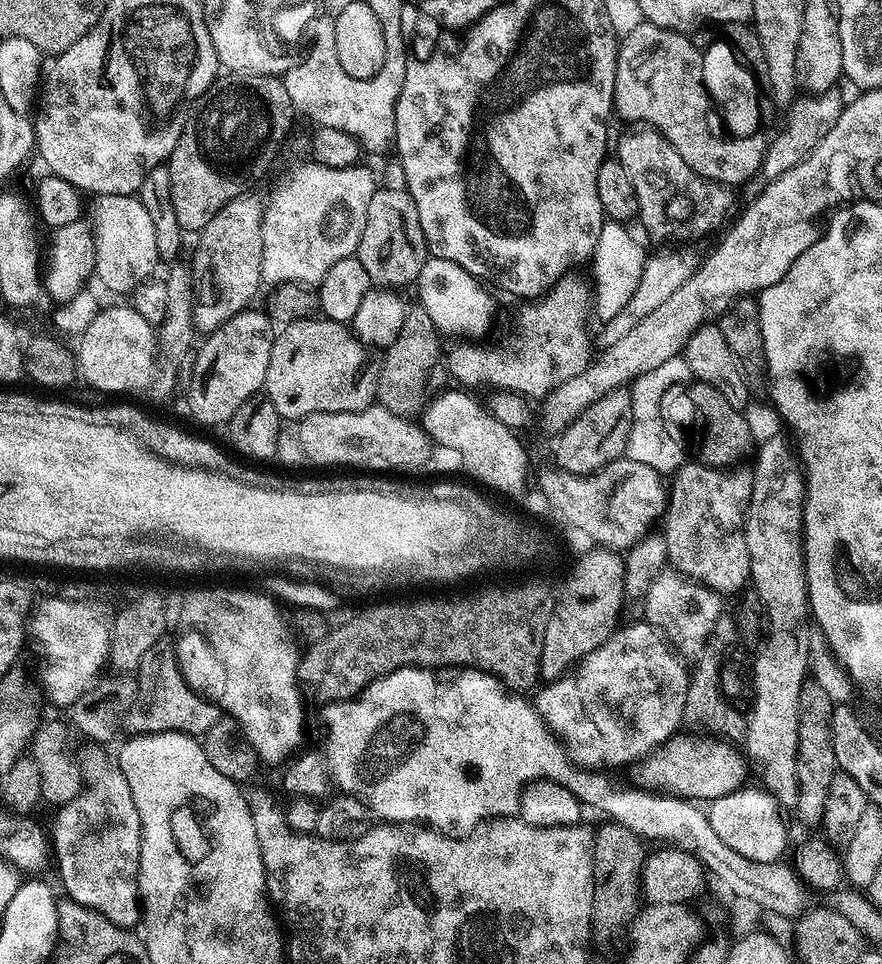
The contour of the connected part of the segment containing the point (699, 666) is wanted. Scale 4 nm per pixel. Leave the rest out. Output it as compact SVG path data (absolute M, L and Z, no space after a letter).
M722 612L716 620L716 628L711 632L710 638L704 644L700 653L697 653L695 657L695 664L692 665L688 686L686 692L686 706L684 707L684 719L686 724L696 726L698 730L704 731L709 735L723 738L725 741L732 743L733 745L740 746L747 741L748 734L748 721L747 717L741 712L741 714L726 700L722 692L722 662L724 656L728 652L728 646L734 646L738 641L736 623L734 623L734 617L731 613Z

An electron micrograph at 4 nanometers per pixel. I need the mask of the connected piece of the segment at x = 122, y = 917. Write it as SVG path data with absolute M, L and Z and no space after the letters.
M119 767L100 768L92 777L87 777L86 787L79 796L71 800L69 804L59 805L56 821L52 824L52 848L56 851L56 864L60 867L60 884L64 887L63 895L69 900L78 902L82 906L105 916L110 922L120 928L132 930L141 923L142 905L140 899L140 887L138 886L138 874L140 873L140 819L138 818L138 806L134 806L134 794L130 794L130 782L126 782L124 775L120 773Z

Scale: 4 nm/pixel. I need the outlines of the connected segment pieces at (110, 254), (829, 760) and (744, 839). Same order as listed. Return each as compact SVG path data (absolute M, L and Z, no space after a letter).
M135 195L102 196L95 202L95 279L100 279L112 292L131 294L145 280L151 280L157 275L156 264L161 263L150 214L146 214L146 206L142 206L142 202Z
M806 678L799 691L799 788L794 810L799 820L808 828L816 829L823 823L826 794L838 769L831 736L832 714L835 699L820 682Z
M741 786L736 791L711 801L706 808L708 821L710 826L714 826L714 834L718 834L718 838L722 838L730 850L738 850L742 858L774 863L784 856L784 847L788 844L788 832L780 817L781 809L771 793L764 790L758 792L748 787Z

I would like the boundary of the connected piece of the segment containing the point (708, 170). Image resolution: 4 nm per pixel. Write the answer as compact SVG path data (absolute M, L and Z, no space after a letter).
M639 23L625 36L623 33L619 41L615 115L655 128L682 154L690 170L717 186L737 186L746 183L752 175L755 177L764 161L765 141L726 138L721 117L714 111L713 99L703 82L703 51L696 49L691 35L659 28L657 24Z

